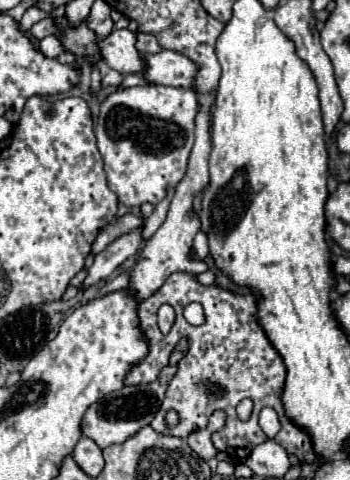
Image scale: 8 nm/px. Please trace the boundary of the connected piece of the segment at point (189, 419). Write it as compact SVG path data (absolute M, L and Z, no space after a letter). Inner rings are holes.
M176 272L172 274L164 286L154 292L150 298L146 298L138 306L138 328L144 334L148 342L148 354L144 360L138 364L132 364L130 372L124 378L124 386L140 386L140 384L150 384L158 378L160 370L170 364L170 354L174 352L176 344L186 338L188 340L188 350L184 352L182 360L178 362L178 370L174 378L168 384L166 398L156 412L152 420L152 428L164 436L178 436L178 438L188 438L190 432L202 430L208 426L208 418L216 410L226 412L226 424L222 432L212 434L212 442L220 452L226 452L228 456L244 462L250 452L266 442L266 434L258 426L258 414L264 406L270 406L278 412L280 418L280 432L274 436L274 440L288 452L294 454L302 464L312 464L316 460L316 454L312 450L310 438L306 432L302 432L298 426L294 426L282 408L280 396L284 388L284 378L286 378L286 368L282 364L280 354L272 348L268 342L264 330L256 322L256 296L254 294L232 294L228 290L222 290L218 286L202 286L194 280L192 274L182 274ZM190 302L198 302L204 308L204 324L202 326L192 326L184 320L182 308ZM162 304L170 304L176 312L176 320L172 324L172 330L162 336L156 324L156 312ZM250 398L254 402L254 410L250 420L240 420L236 416L236 406L240 400ZM174 408L180 416L180 424L176 428L168 428L164 424L164 414Z

